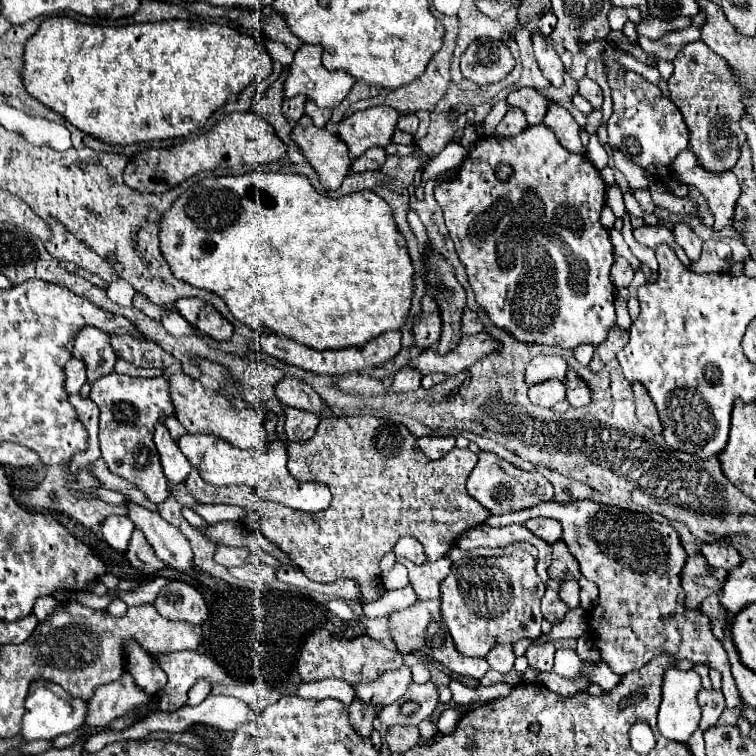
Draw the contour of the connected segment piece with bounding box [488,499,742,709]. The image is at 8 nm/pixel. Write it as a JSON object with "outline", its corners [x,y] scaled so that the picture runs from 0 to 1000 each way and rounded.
{"outline":[[[754,663],[754,665],[720,665],[720,668],[706,668],[704,673],[690,673],[688,679],[675,679],[675,681],[651,681],[646,687],[646,694],[651,697],[669,697],[669,694],[693,694],[698,687],[706,684],[730,684],[743,692],[746,708],[743,716],[751,721],[754,731],[759,739],[767,745],[767,758],[786,769],[794,779],[794,792],[791,800],[778,808],[778,837],[786,845],[786,853],[791,856],[796,872],[804,877],[804,882],[817,890],[828,893],[839,885],[847,885],[854,880],[862,869],[878,864],[889,864],[897,872],[913,872],[918,877],[931,877],[939,885],[950,885],[955,890],[955,917],[960,922],[960,935],[976,935],[981,930],[976,911],[971,906],[968,890],[966,890],[966,877],[963,866],[955,856],[955,848],[950,848],[942,835],[939,835],[939,821],[929,808],[910,806],[902,800],[899,787],[902,787],[902,771],[899,771],[899,758],[907,745],[907,729],[902,724],[899,708],[892,697],[876,694],[870,689],[862,689],[852,679],[839,679],[839,676],[825,676],[817,671],[786,665],[786,663]]]}

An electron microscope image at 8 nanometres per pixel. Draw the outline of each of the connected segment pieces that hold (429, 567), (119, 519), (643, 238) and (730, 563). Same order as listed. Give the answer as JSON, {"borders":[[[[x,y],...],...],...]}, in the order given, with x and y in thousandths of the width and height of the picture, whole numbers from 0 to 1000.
{"borders":[[[[585,737],[579,742],[563,742],[561,747],[548,747],[545,742],[537,739],[542,774],[548,776],[556,795],[569,795],[582,790],[579,779],[585,766],[595,758],[595,750],[598,750],[595,737]]],[[[146,681],[138,692],[135,692],[135,708],[138,716],[153,726],[153,729],[167,729],[169,718],[172,718],[172,708],[177,702],[177,692],[167,684],[167,681]]],[[[852,298],[852,300],[844,300],[839,303],[839,316],[847,321],[847,324],[854,324],[854,327],[862,327],[868,329],[870,324],[884,324],[886,329],[890,329],[899,343],[899,345],[911,353],[914,347],[907,341],[907,335],[899,324],[894,324],[894,316],[892,316],[892,308],[889,303],[884,303],[881,298]]],[[[929,721],[929,734],[934,739],[934,745],[942,753],[960,753],[968,755],[974,747],[979,747],[979,734],[974,734],[974,726],[968,724],[955,724],[955,721]]]]}

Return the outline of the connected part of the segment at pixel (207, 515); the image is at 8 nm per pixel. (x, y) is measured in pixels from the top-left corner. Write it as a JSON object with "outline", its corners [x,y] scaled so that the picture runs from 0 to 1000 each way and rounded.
{"outline":[[[263,667],[254,671],[265,684],[270,684],[278,694],[286,694],[291,689],[317,689],[323,684],[323,676],[312,668],[295,667]]]}

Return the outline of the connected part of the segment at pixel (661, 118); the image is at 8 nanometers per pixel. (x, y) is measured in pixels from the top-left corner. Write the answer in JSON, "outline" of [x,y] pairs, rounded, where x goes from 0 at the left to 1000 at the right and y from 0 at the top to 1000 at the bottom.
{"outline":[[[817,81],[802,83],[802,107],[812,134],[812,147],[804,157],[804,192],[823,200],[868,239],[884,239],[889,234],[889,213],[910,197],[910,168],[905,165],[902,149],[886,131],[876,128],[868,112]]]}

